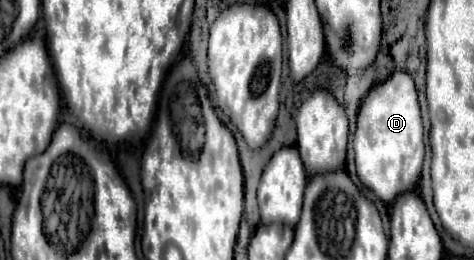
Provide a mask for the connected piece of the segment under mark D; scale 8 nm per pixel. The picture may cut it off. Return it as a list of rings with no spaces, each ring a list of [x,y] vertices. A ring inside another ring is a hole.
[[[397,72],[365,96],[357,118],[353,146],[359,180],[385,204],[393,204],[397,196],[413,192],[417,188],[425,158],[425,146],[417,92],[409,74]]]

